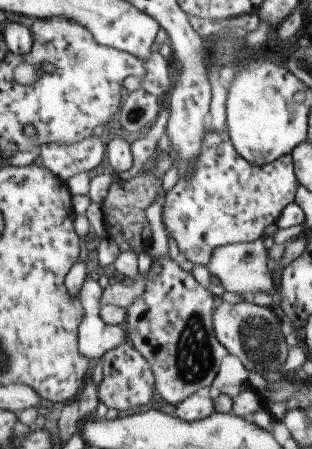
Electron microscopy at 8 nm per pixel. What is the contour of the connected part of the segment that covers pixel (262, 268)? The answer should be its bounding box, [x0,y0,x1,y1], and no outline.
[204,223,278,300]

